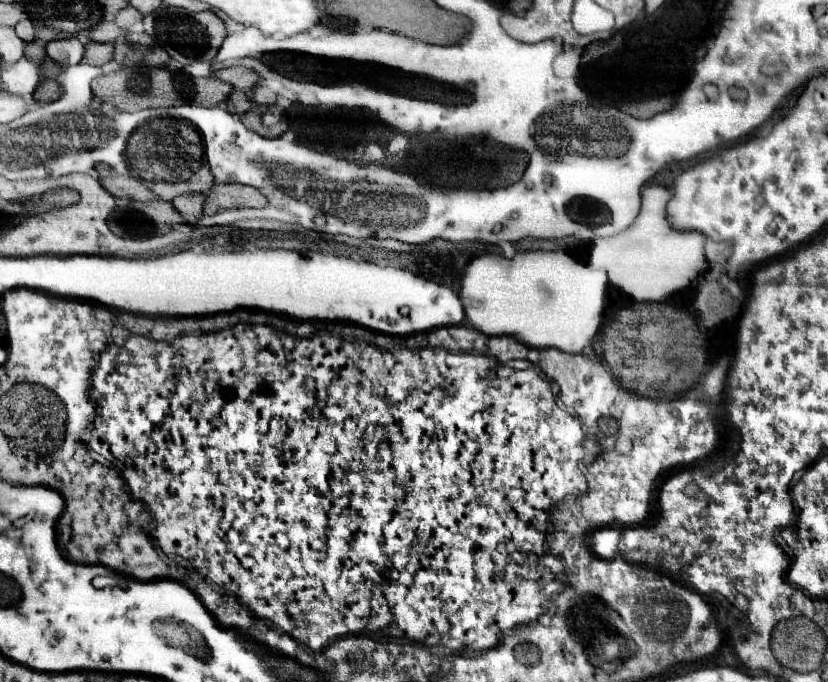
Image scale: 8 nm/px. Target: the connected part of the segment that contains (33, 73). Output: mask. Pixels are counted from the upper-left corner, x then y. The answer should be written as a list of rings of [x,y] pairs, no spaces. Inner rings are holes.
[[[21,58],[19,62],[7,66],[1,66],[1,90],[17,96],[29,96],[37,88],[41,80],[39,66],[33,64],[27,58]]]

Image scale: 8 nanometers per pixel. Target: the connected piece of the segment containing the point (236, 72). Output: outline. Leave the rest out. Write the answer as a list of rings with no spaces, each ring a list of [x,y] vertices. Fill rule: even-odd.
[[[239,66],[223,68],[223,70],[217,68],[217,70],[213,72],[213,76],[219,78],[219,80],[223,80],[223,82],[227,82],[227,84],[231,84],[231,86],[237,88],[237,90],[243,90],[243,92],[251,90],[251,88],[257,84],[257,80],[259,80],[259,76],[257,76],[253,70],[239,68]]]

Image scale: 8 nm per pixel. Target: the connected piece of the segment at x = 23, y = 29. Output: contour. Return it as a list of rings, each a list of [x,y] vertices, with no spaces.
[[[27,18],[15,24],[15,32],[17,32],[17,36],[19,36],[21,40],[25,40],[25,42],[33,42],[33,40],[35,40],[35,30],[33,30],[33,26],[31,26],[31,22],[29,22]]]

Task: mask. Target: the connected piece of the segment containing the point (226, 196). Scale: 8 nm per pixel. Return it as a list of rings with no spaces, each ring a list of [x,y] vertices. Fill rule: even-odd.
[[[215,184],[207,194],[205,200],[205,210],[203,214],[217,214],[227,208],[265,208],[267,198],[251,186],[241,186],[241,184]]]

